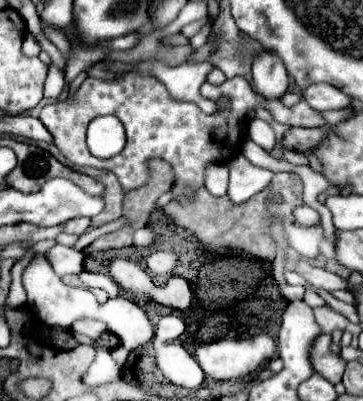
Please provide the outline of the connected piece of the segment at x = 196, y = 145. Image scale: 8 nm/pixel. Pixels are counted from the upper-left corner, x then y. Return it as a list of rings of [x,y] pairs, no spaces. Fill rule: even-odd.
[[[125,72],[113,82],[103,82],[97,78],[85,78],[81,88],[67,100],[49,104],[41,110],[41,122],[53,136],[53,144],[77,166],[95,166],[103,170],[111,170],[117,174],[121,186],[125,190],[135,190],[147,184],[149,180],[149,160],[161,158],[167,160],[175,170],[175,184],[177,192],[175,198],[181,198],[187,188],[197,188],[197,184],[203,184],[205,180],[205,166],[217,160],[229,158],[233,152],[237,152],[239,142],[245,138],[245,116],[251,108],[265,106],[273,118],[292,127],[314,128],[327,126],[325,118],[313,110],[305,100],[301,100],[295,106],[285,106],[283,102],[269,104],[267,100],[261,100],[251,88],[251,84],[245,78],[231,78],[225,80],[219,86],[213,86],[205,82],[201,86],[203,98],[217,100],[219,96],[227,94],[231,98],[231,110],[229,112],[215,112],[211,116],[203,114],[199,107],[192,102],[178,102],[173,99],[164,84],[149,78],[139,76],[135,72]],[[95,116],[117,116],[125,128],[127,134],[127,146],[113,158],[101,160],[95,158],[87,144],[85,144],[85,130],[89,122]]]

